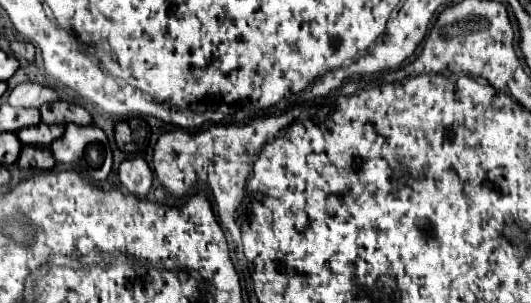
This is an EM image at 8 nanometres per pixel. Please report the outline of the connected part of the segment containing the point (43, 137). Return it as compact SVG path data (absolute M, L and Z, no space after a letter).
M39 124L33 128L23 128L17 132L19 140L23 146L27 144L35 144L37 148L49 148L59 136L63 136L65 126L47 126L47 124Z

